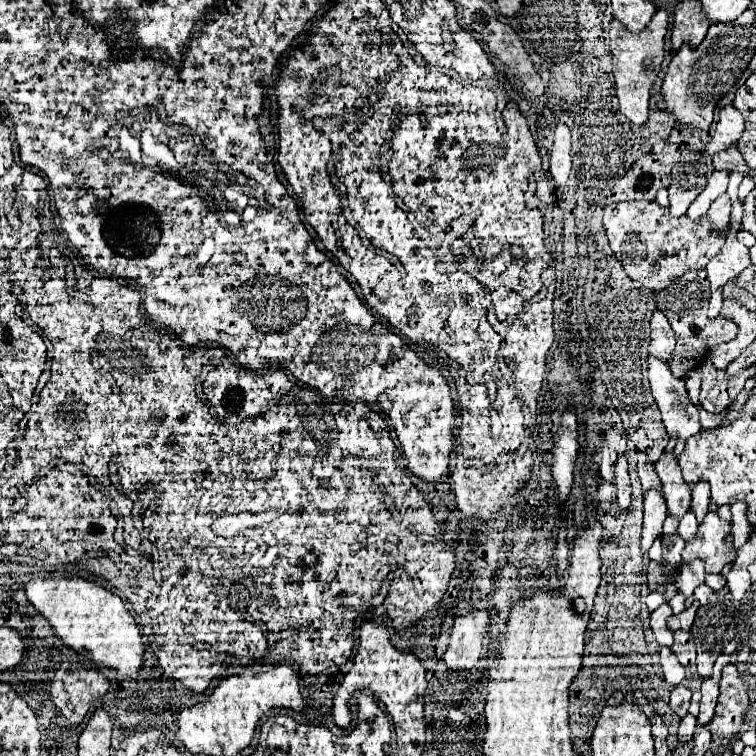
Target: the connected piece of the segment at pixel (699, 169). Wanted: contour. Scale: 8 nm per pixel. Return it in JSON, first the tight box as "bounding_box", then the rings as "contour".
{"bounding_box":[670,150,714,218],"contour":[[[686,150],[682,158],[672,168],[672,184],[670,192],[670,216],[678,218],[686,214],[688,206],[696,200],[698,192],[702,192],[714,172],[712,158],[700,150]]]}

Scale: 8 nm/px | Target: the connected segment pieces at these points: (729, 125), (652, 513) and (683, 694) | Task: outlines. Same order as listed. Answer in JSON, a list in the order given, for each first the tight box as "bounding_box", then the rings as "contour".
[{"bounding_box":[706,106,744,156],"contour":[[[734,106],[720,108],[718,124],[714,128],[710,142],[706,144],[708,156],[714,156],[714,154],[724,152],[730,146],[734,146],[740,140],[742,132],[744,132],[744,118],[740,116],[740,112]]]},{"bounding_box":[642,490,668,552],"contour":[[[650,490],[644,494],[644,526],[642,526],[642,552],[648,552],[652,542],[662,534],[662,524],[668,516],[660,492]]]},{"bounding_box":[670,686,692,718],"contour":[[[676,686],[670,694],[670,706],[674,708],[674,712],[684,718],[688,714],[688,704],[692,698],[692,691],[688,690],[686,686]]]}]

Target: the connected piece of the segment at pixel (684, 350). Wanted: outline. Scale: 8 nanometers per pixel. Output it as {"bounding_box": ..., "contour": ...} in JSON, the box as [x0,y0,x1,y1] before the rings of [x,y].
{"bounding_box":[656,270,736,378],"contour":[[[688,270],[674,284],[670,284],[668,288],[664,288],[656,294],[656,304],[664,312],[664,316],[670,320],[670,326],[676,334],[676,350],[674,350],[672,360],[668,362],[668,366],[676,378],[684,378],[688,370],[698,366],[712,346],[716,346],[720,342],[728,342],[736,336],[734,324],[728,324],[724,318],[710,320],[706,316],[708,302],[710,302],[710,284],[708,284],[704,270],[698,270],[698,272]]]}

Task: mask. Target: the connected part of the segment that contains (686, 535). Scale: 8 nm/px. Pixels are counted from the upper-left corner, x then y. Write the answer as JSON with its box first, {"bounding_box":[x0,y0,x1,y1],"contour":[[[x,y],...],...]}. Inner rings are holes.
{"bounding_box":[678,512,698,540],"contour":[[[688,512],[682,520],[680,520],[680,526],[678,526],[678,536],[684,538],[684,540],[692,540],[696,536],[696,528],[698,528],[698,522],[694,518],[692,512]]]}

